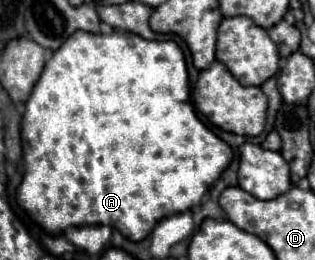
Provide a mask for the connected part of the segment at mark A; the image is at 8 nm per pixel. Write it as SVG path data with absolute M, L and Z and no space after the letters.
M76 31L70 39L66 39L66 43L58 51L54 51L38 83L34 85L30 99L26 101L26 111L22 119L22 149L24 149L24 179L18 187L18 205L48 235L60 235L70 227L108 225L118 229L130 241L144 241L152 233L158 221L198 207L208 187L222 175L222 171L232 161L232 149L220 137L216 137L194 113L182 49L174 41L146 41L134 33L120 33L120 31L112 31L110 35Z

